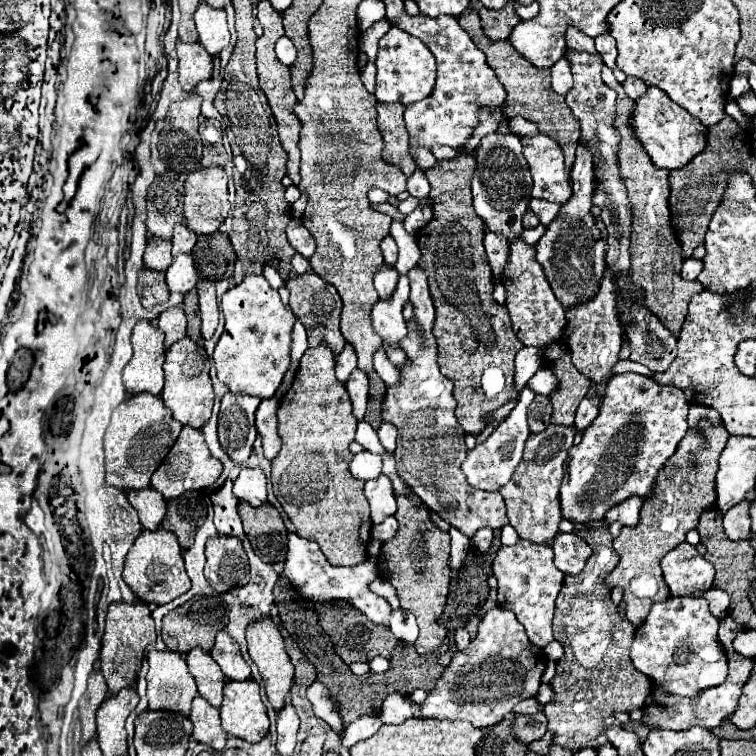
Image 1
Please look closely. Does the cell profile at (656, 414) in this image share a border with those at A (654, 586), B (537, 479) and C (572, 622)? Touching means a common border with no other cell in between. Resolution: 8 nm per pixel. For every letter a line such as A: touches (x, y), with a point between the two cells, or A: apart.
A: touches (665, 462)
B: touches (562, 481)
C: touches (594, 520)

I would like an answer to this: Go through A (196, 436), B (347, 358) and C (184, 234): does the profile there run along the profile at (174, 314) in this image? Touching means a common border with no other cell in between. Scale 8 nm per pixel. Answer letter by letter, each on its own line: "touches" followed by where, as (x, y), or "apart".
A: apart
B: apart
C: apart

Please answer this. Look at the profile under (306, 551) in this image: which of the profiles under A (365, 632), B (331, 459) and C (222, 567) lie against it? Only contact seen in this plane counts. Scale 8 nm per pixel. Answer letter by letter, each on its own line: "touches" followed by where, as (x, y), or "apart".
A: touches (355, 607)
B: touches (324, 554)
C: apart

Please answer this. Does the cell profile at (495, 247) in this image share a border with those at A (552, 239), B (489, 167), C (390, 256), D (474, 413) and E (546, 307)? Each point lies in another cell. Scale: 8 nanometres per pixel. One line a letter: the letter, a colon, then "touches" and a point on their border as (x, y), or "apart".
A: apart
B: touches (499, 233)
C: apart
D: touches (486, 255)
E: touches (505, 261)

